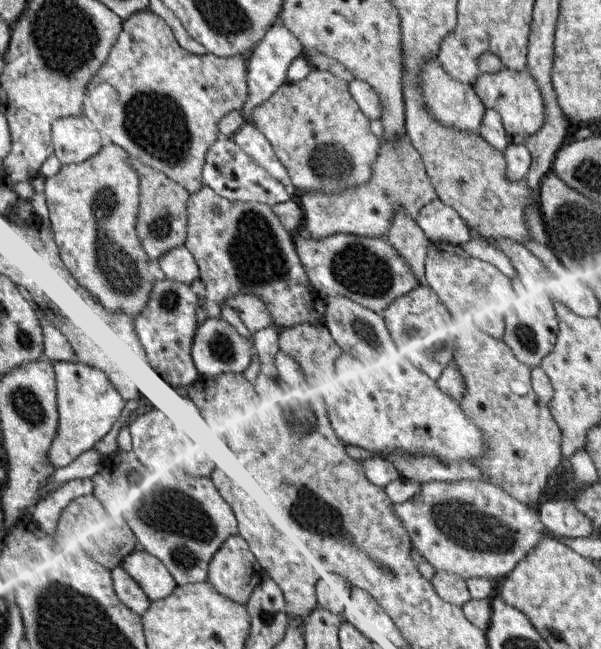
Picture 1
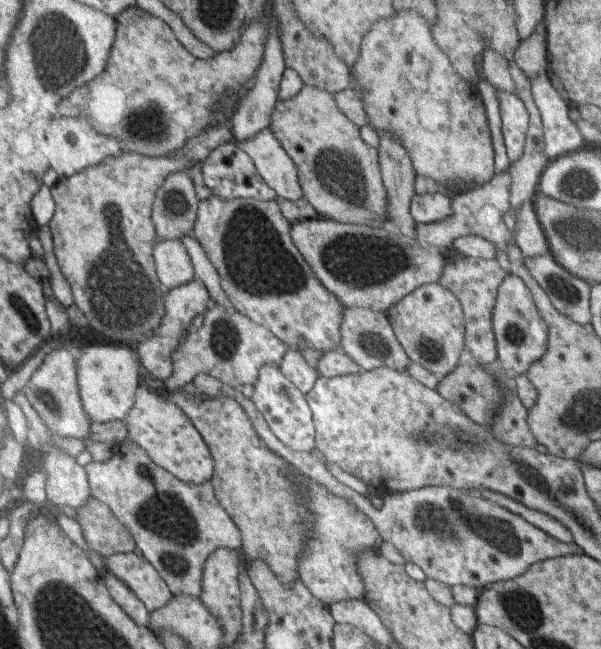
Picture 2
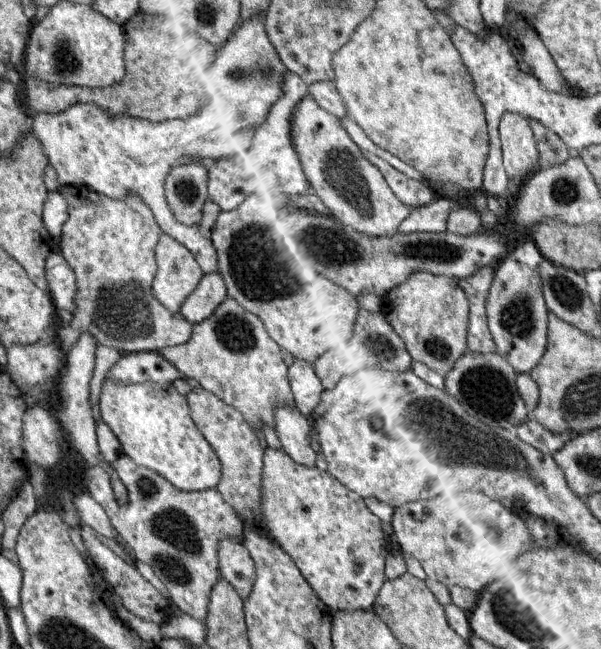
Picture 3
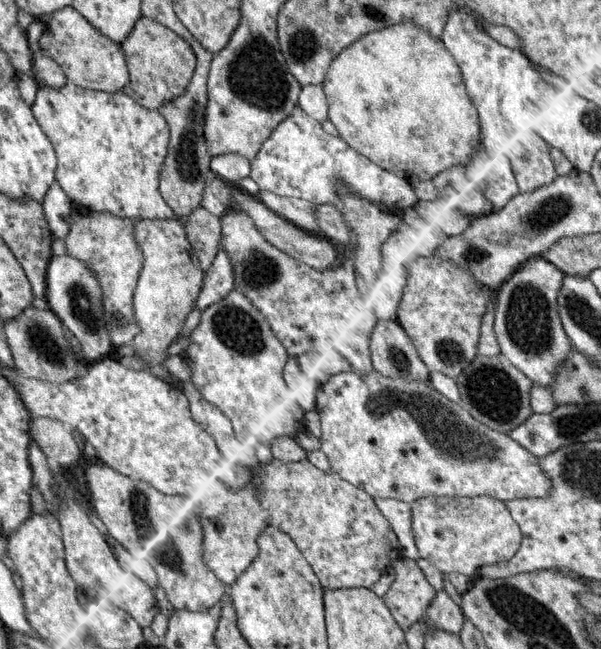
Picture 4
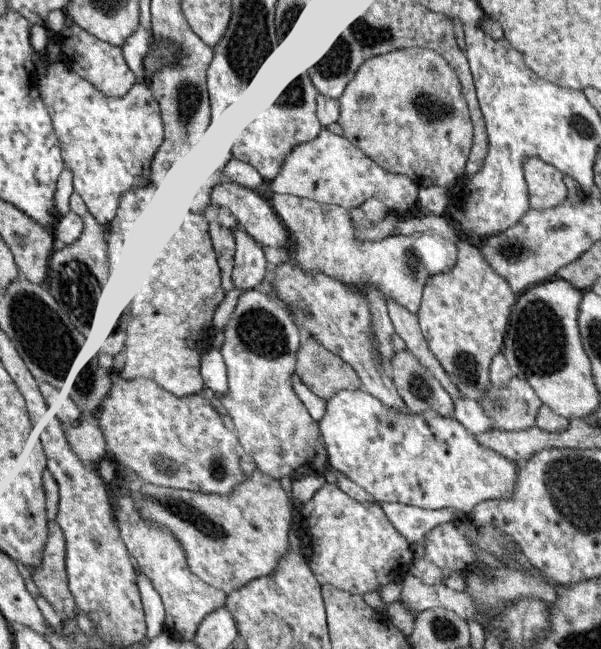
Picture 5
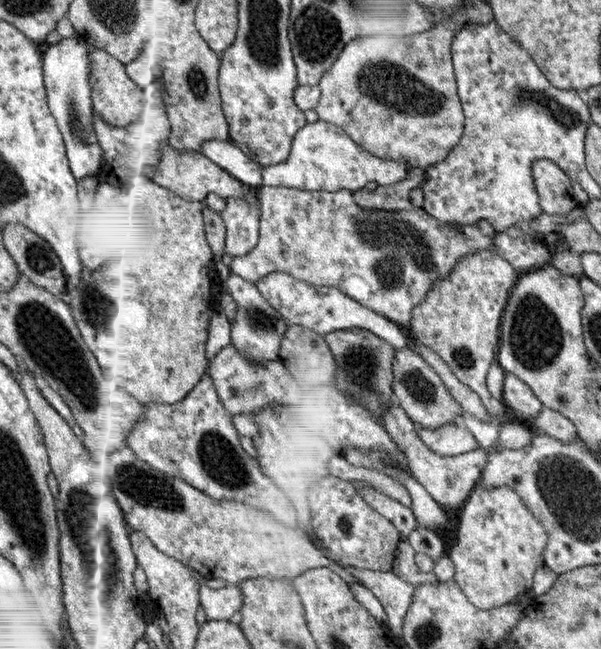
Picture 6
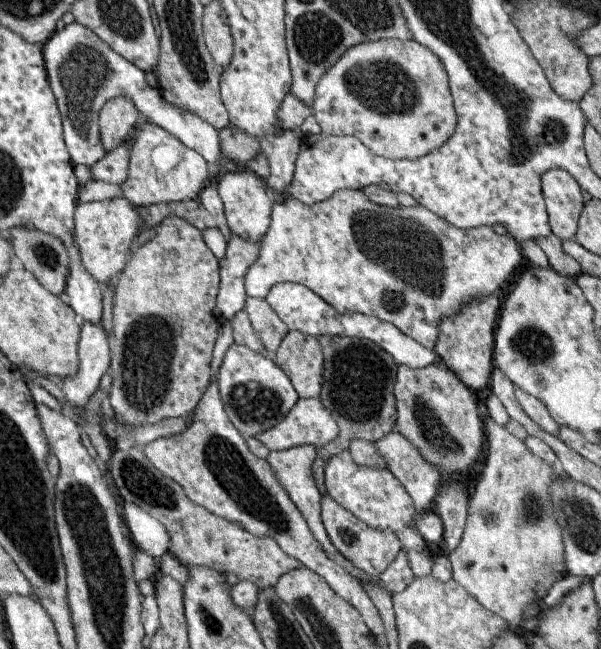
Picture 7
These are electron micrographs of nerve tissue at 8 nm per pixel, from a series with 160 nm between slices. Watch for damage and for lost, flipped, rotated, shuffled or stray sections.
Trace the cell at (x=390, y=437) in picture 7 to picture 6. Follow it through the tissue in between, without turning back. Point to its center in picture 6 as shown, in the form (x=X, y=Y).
(x=452, y=440)

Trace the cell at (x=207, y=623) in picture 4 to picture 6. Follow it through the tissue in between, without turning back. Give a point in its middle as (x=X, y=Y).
(x=218, y=605)

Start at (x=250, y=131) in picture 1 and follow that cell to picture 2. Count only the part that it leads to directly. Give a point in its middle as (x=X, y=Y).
(x=273, y=165)

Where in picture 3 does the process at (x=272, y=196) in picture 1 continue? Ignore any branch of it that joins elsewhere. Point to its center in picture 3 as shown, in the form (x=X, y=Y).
(x=229, y=185)

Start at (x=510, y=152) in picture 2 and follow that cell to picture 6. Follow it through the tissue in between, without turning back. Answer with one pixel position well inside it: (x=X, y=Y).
(x=553, y=189)

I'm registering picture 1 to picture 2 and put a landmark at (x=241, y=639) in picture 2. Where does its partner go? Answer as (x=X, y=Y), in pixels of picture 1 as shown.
(x=245, y=637)

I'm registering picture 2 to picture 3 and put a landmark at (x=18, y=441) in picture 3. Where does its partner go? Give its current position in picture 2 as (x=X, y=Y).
(x=15, y=436)

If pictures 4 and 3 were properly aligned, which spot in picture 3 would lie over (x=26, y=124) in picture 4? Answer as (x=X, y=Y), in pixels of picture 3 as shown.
(x=33, y=125)

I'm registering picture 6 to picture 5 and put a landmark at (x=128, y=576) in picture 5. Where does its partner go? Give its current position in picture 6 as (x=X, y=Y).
(x=123, y=567)

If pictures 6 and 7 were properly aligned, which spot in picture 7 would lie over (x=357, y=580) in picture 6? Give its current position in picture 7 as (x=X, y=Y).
(x=357, y=584)

